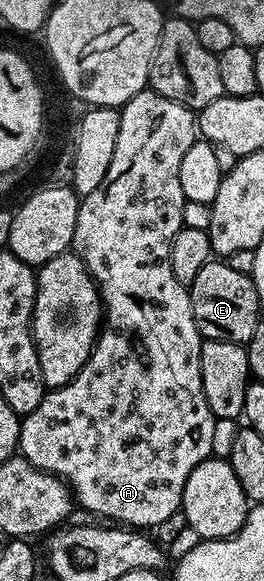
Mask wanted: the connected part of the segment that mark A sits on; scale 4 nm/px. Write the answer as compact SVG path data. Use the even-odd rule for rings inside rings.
M143 91L136 94L132 99L128 99L126 105L120 109L120 135L116 135L116 151L112 155L112 164L108 167L108 175L104 175L104 183L100 183L100 187L96 187L96 191L92 191L92 195L81 198L78 206L78 214L76 215L76 231L74 232L73 252L78 254L78 258L85 263L88 271L93 275L95 281L98 282L98 291L102 295L102 303L104 306L104 328L99 332L98 342L94 344L94 350L90 353L90 358L84 363L82 370L77 373L67 385L59 385L51 388L47 392L46 397L40 403L40 407L36 407L36 411L25 414L21 418L20 428L18 430L18 449L21 456L25 457L28 463L32 463L40 471L51 473L54 477L60 477L72 490L72 496L79 506L83 505L90 513L95 513L95 518L105 519L110 523L117 523L122 527L133 527L139 531L153 530L153 525L162 525L169 519L173 513L177 514L182 508L182 496L184 495L184 483L188 483L188 475L192 475L192 471L201 461L207 461L212 456L214 448L212 447L212 435L214 434L214 423L216 418L212 415L212 411L208 407L208 399L204 399L204 383L200 375L200 351L202 350L202 342L204 340L202 333L198 329L196 319L192 315L192 303L190 302L190 291L187 286L181 285L176 279L176 275L172 275L172 263L170 262L170 244L176 234L184 227L182 224L182 216L184 215L184 203L187 201L184 191L180 187L180 163L184 163L184 155L188 151L188 147L192 147L196 140L196 113L195 110L184 107L180 103L176 103L172 99L164 99L164 95L153 91Z

